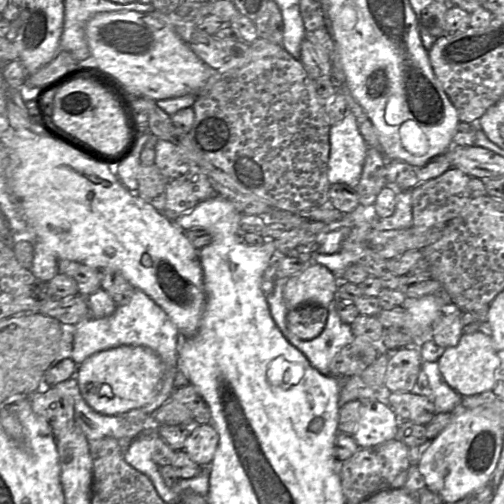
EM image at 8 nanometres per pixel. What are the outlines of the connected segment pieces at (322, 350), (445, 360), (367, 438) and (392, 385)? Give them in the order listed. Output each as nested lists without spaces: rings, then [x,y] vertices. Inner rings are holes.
[[[336,299],[328,305],[327,310],[328,318],[325,328],[319,336],[312,340],[302,340],[299,337],[293,337],[292,335],[290,335],[289,329],[288,333],[284,333],[282,329],[280,330],[285,338],[289,341],[289,343],[305,355],[312,367],[314,367],[321,374],[330,376],[329,367],[331,361],[343,347],[353,341],[355,336],[352,333],[350,324],[343,322],[339,317],[336,309]]]
[[[483,329],[462,335],[458,345],[449,347],[438,359],[441,378],[462,397],[490,391],[494,388],[502,363],[502,353],[495,350],[491,336]]]
[[[380,401],[363,402],[353,438],[359,448],[370,448],[395,439],[400,421],[393,409]]]
[[[407,346],[391,352],[383,387],[391,393],[411,393],[422,363],[422,357],[416,346]]]

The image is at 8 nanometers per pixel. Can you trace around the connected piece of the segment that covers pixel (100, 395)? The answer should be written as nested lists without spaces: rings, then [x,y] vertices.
[[[123,345],[100,351],[78,365],[75,378],[85,402],[104,415],[118,415],[145,406],[159,389],[164,373],[160,357],[144,346]]]

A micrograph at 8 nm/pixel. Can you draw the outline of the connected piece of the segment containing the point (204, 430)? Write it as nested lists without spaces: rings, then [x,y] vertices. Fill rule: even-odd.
[[[212,424],[194,425],[185,440],[183,450],[192,461],[207,467],[213,460],[218,444],[219,435]]]

